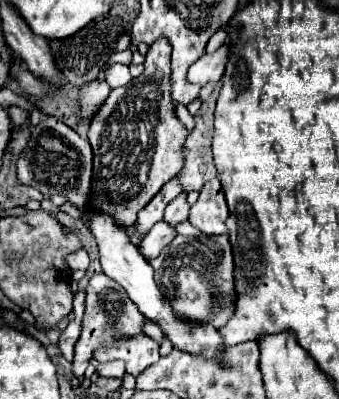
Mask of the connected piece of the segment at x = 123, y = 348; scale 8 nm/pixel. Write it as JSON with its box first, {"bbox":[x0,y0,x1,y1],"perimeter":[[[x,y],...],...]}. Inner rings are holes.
{"bbox":[93,333,159,377],"perimeter":[[[139,333],[135,337],[115,339],[115,343],[111,347],[95,349],[93,357],[97,361],[121,359],[121,361],[125,361],[127,373],[137,377],[139,373],[143,373],[143,369],[147,369],[159,361],[159,343],[153,341],[151,337],[147,337],[145,333]]]}

